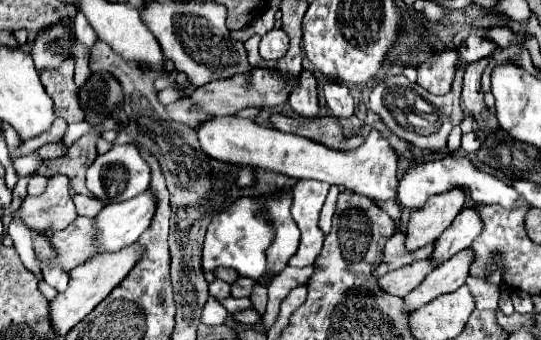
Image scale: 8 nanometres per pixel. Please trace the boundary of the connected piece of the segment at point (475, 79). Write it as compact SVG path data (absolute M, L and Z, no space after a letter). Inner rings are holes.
M479 59L475 63L471 63L465 71L465 81L463 81L463 103L465 109L475 115L481 113L485 109L483 103L483 91L481 91L481 73L485 69L485 65L489 63L489 59Z

